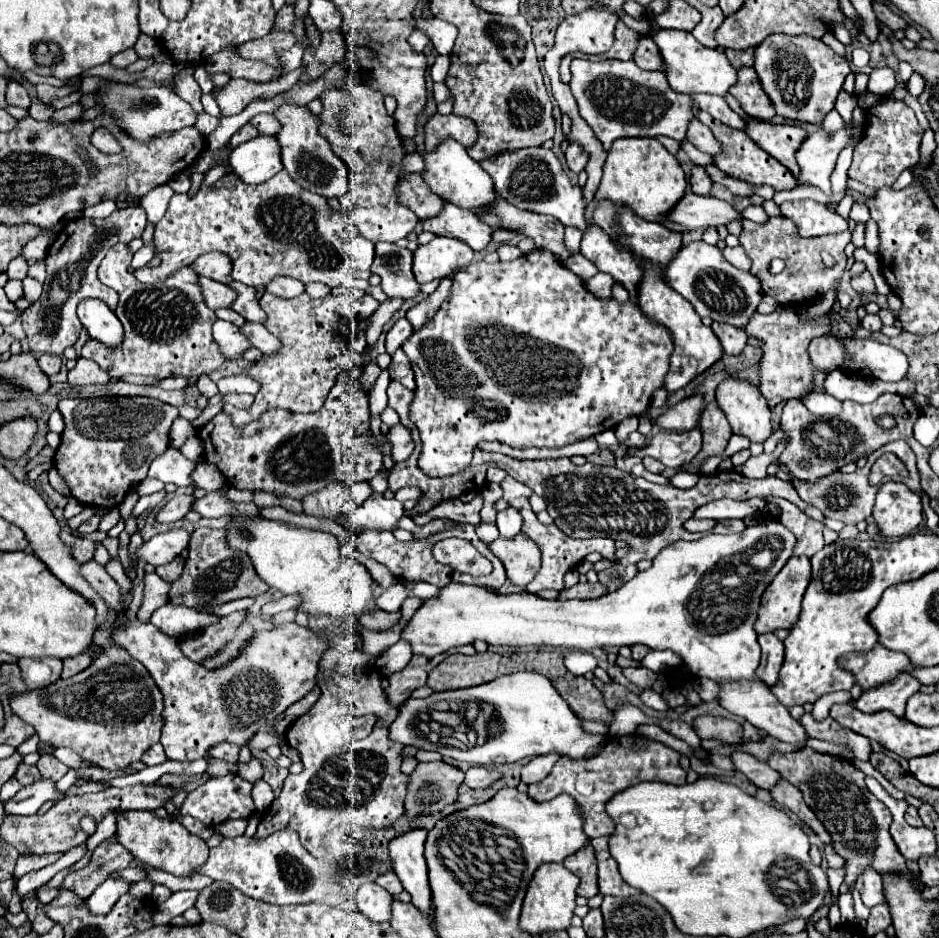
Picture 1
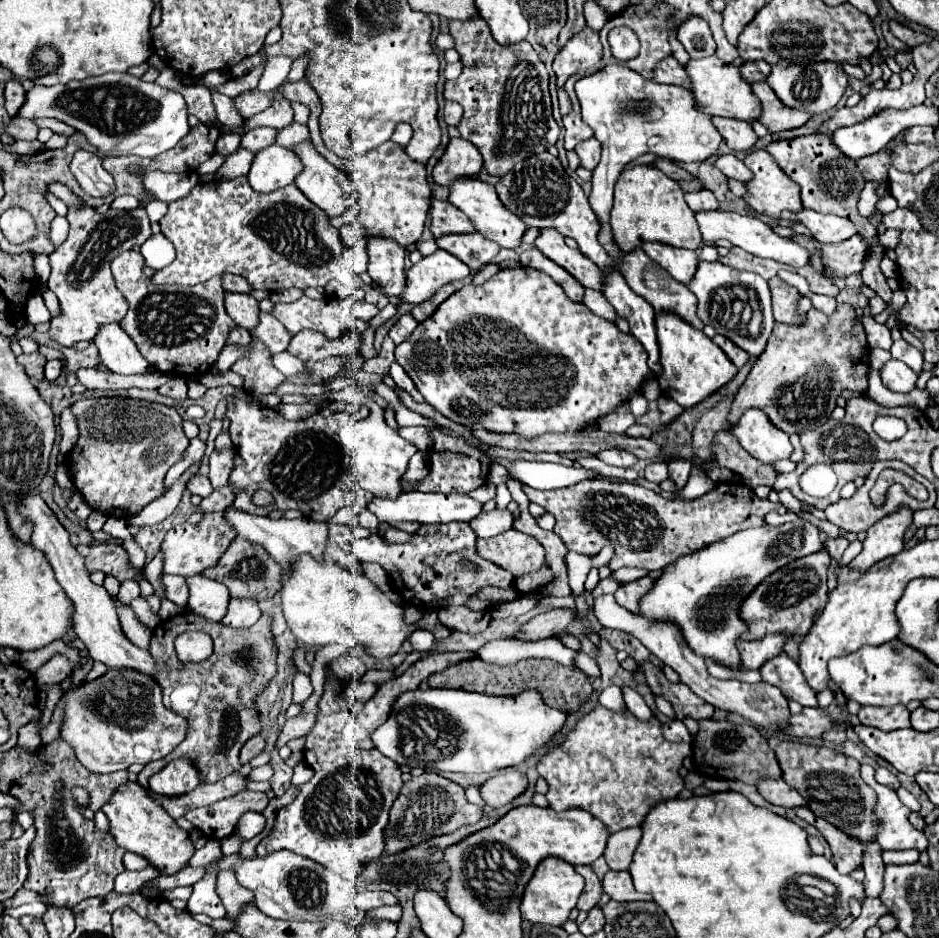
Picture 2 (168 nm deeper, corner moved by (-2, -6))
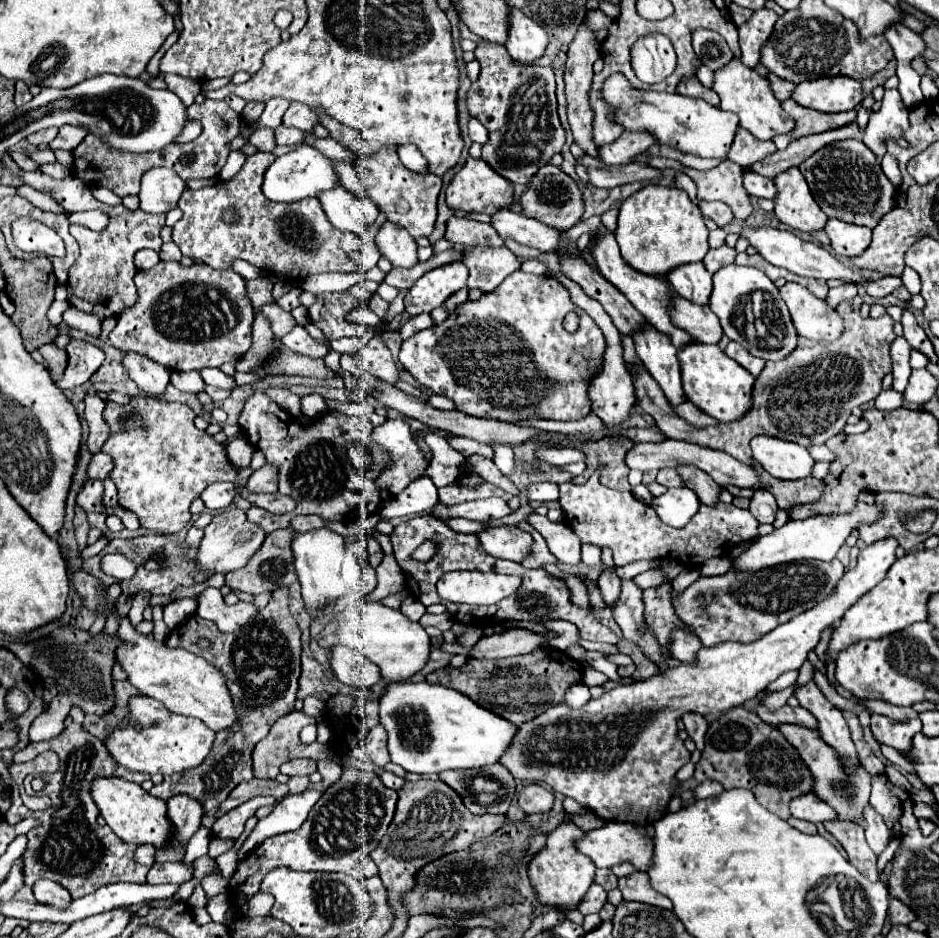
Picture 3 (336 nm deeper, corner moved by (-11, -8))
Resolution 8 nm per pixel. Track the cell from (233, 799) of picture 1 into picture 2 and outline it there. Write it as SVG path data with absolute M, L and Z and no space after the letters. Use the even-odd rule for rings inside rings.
M242 790L238 796L230 796L226 800L218 800L206 808L194 808L186 812L186 820L192 822L206 838L222 840L228 838L236 822L246 812L262 812L268 804L268 796L264 792L250 792Z

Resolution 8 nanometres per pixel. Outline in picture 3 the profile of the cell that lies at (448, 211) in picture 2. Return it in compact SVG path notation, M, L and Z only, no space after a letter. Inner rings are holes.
M457 216L449 218L445 238L453 244L463 244L463 246L495 246L497 248L505 244L491 224L483 224L469 218L457 218Z

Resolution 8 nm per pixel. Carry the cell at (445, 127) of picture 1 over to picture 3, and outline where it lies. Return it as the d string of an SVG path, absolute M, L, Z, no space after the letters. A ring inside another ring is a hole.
M469 158L465 162L465 166L455 174L451 184L447 186L447 206L451 210L461 210L465 214L479 212L479 214L491 216L491 214L495 214L495 210L511 208L513 204L517 204L513 186L505 178L499 178L499 174L495 174L495 170L491 170L491 166L487 166L487 162L483 162L483 160Z

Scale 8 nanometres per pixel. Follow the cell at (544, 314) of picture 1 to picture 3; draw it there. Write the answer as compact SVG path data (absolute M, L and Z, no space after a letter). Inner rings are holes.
M525 272L511 274L493 292L479 300L461 304L443 324L435 324L407 338L399 352L403 368L433 394L451 398L457 410L477 418L493 420L521 420L521 418L551 418L551 420L579 420L591 412L589 382L593 370L603 364L605 338L593 318L577 308L567 288L553 276L535 276ZM567 312L579 314L579 330L569 334L563 328Z

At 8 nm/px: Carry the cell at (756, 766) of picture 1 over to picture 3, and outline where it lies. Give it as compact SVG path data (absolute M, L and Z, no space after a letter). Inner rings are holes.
M813 792L795 798L791 802L791 814L793 814L793 818L807 820L807 822L813 822L813 824L823 824L823 822L839 820L835 810L831 806L827 806L827 802L823 802Z

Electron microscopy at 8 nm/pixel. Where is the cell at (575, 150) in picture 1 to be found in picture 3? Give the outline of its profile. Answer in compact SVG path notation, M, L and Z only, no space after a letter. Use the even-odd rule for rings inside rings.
M625 130L619 136L619 140L599 148L599 156L609 166L625 166L633 160L633 156L645 152L653 144L655 144L655 138L651 138L651 134Z

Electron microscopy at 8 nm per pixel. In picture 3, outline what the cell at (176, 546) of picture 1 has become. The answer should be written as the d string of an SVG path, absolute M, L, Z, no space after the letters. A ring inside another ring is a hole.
M227 508L221 514L213 516L211 524L205 528L205 538L201 540L201 546L199 546L197 564L203 570L213 570L213 572L239 570L251 560L251 554L255 554L255 550L259 550L265 536L267 536L265 530L261 526L249 522L247 514L243 510Z

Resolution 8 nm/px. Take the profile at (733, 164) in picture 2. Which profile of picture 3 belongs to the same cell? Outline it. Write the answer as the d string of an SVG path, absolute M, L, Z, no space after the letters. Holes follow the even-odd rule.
M745 172L743 184L745 184L745 190L747 190L751 196L755 196L755 198L775 198L775 194L777 194L773 180L761 178L759 174Z

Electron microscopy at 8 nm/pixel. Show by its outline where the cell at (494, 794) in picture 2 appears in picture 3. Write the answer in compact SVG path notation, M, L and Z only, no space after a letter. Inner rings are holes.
M531 784L527 786L525 790L519 792L519 806L527 812L527 814L533 814L533 812L551 812L553 808L553 792L545 790L543 786L539 784Z

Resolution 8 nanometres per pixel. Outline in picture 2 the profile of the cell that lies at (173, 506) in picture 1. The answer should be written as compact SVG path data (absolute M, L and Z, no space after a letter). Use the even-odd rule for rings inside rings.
M224 486L224 488L220 488L220 490L214 490L210 496L202 498L198 510L200 510L202 514L206 514L206 512L222 512L222 510L224 510L226 506L230 506L232 502L234 502L234 492L232 492L230 486Z

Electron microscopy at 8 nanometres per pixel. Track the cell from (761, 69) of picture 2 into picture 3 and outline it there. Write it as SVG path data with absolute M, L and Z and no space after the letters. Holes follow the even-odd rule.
M769 74L767 78L769 78L771 88L773 88L773 92L775 92L775 96L777 96L777 100L779 100L779 102L783 102L783 100L791 98L791 94L793 94L793 90L795 90L795 84L793 84L793 82L781 80L781 78L779 78L779 76L775 76L775 74Z

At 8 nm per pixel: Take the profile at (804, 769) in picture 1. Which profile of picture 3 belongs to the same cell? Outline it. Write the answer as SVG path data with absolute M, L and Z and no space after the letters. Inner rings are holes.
M783 724L783 726L779 726L779 730L799 750L799 756L803 758L803 762L807 764L807 768L815 776L815 794L819 798L823 798L827 804L831 804L843 820L861 822L863 808L869 802L869 792L871 792L871 776L867 774L867 770L863 766L859 766L857 774L847 774L843 770L841 758L835 754L835 750L831 746L827 746L821 740L817 730L811 730L805 726L795 726L795 724Z

